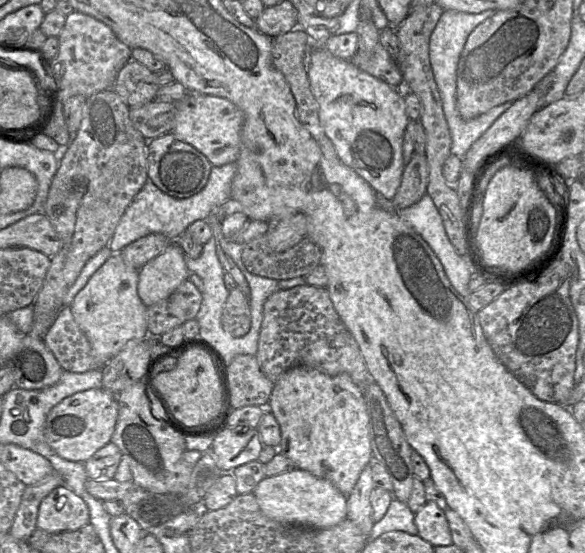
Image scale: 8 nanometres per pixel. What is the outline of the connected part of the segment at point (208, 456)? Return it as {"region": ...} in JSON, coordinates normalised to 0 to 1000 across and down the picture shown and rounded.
{"region":[[[359,817],[347,819],[338,835],[330,843],[326,863],[321,877],[313,888],[304,892],[272,893],[260,892],[236,879],[227,870],[202,872],[197,866],[164,868],[150,866],[145,879],[147,886],[162,901],[174,908],[185,904],[198,904],[209,910],[214,922],[212,928],[224,933],[236,944],[239,953],[250,960],[260,953],[275,949],[299,933],[326,924],[338,915],[344,915],[345,906],[356,886],[379,859],[368,828]]]}

